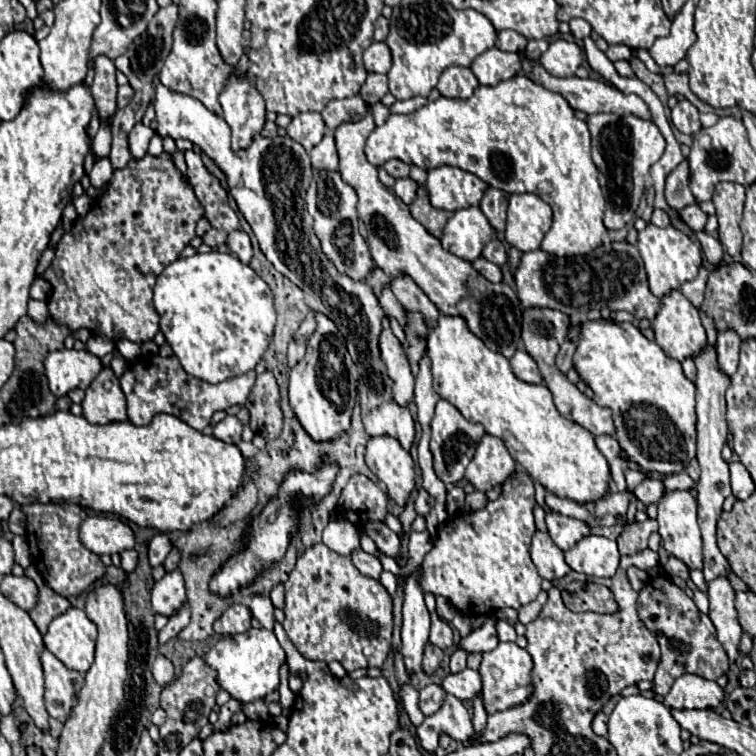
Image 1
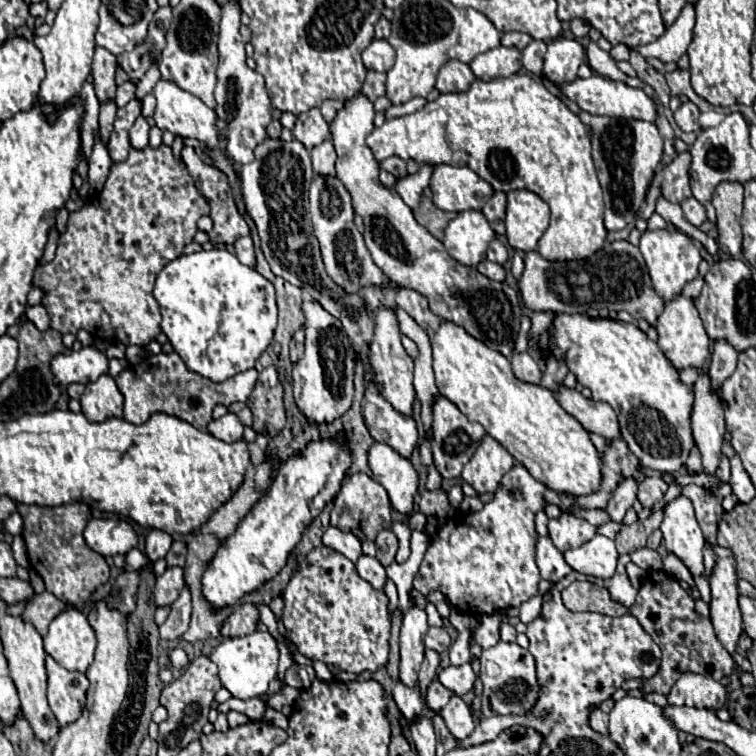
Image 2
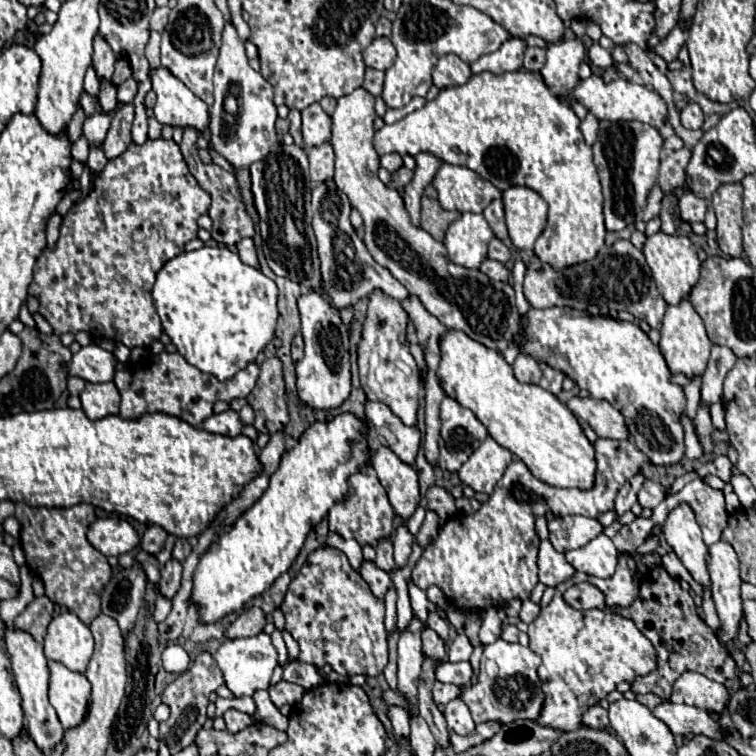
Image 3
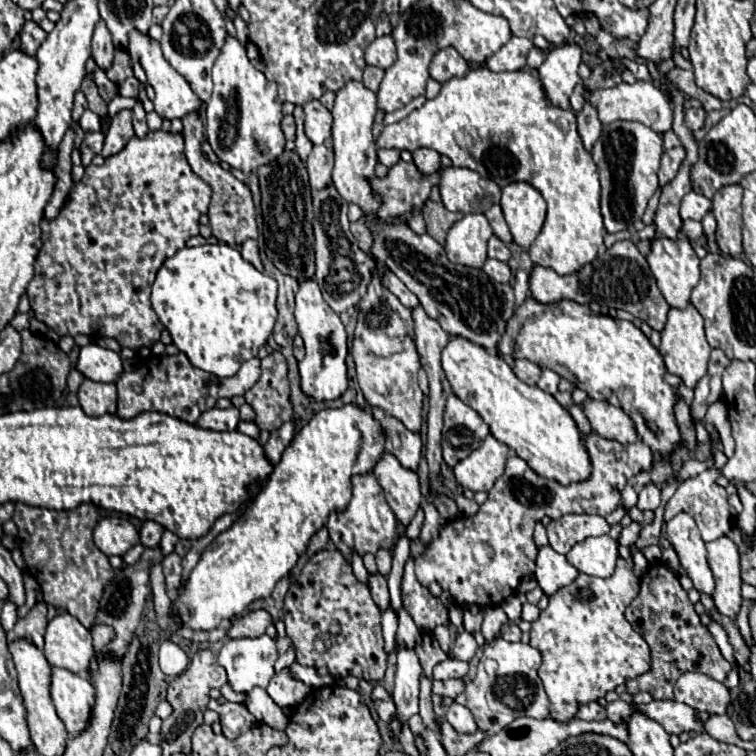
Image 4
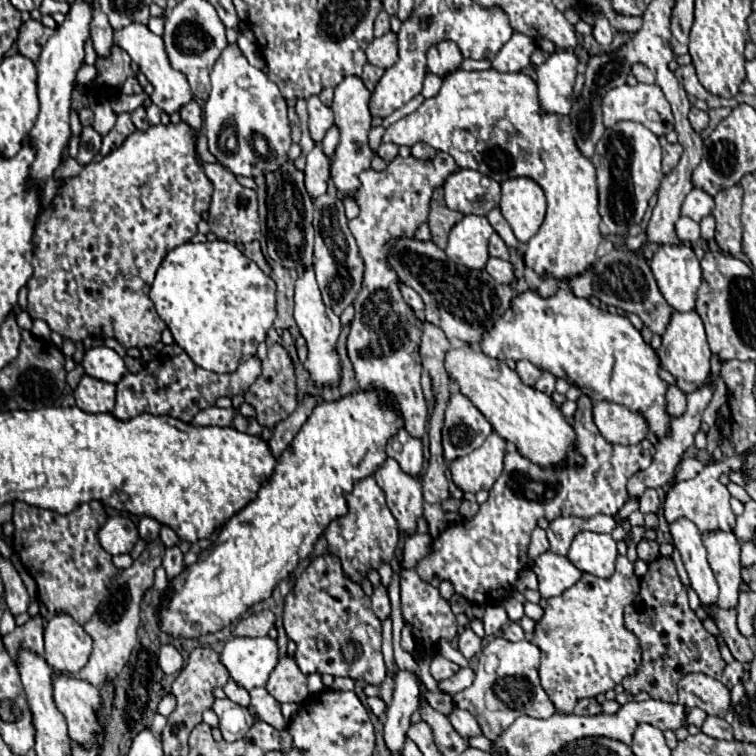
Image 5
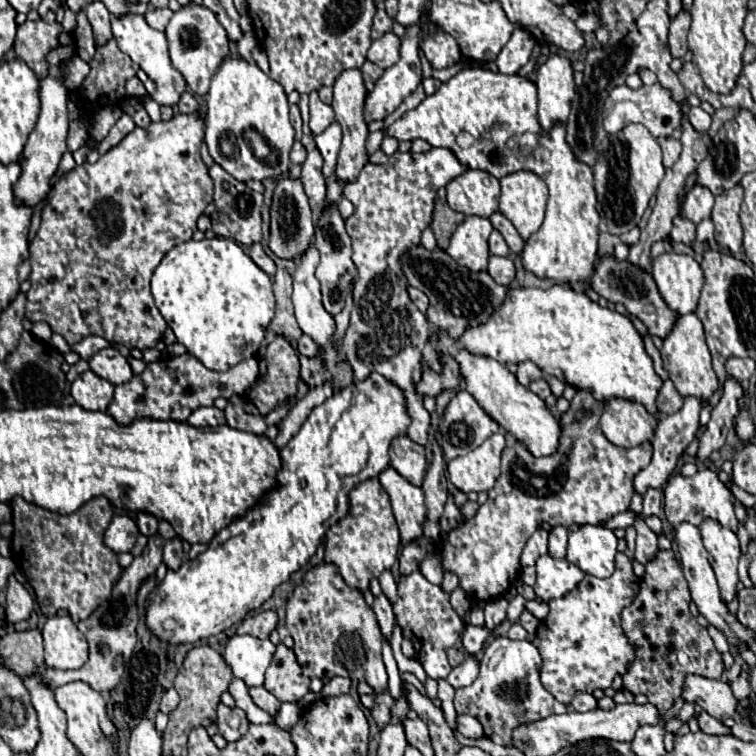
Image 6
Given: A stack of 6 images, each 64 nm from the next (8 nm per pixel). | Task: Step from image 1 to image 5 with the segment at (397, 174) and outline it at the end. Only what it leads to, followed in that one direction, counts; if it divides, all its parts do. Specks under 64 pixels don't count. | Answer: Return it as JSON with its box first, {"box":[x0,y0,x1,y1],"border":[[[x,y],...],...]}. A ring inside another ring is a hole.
{"box":[376,144,398,162],"border":[[[380,144],[378,152],[376,152],[384,162],[392,162],[398,156],[398,146],[396,144]]]}

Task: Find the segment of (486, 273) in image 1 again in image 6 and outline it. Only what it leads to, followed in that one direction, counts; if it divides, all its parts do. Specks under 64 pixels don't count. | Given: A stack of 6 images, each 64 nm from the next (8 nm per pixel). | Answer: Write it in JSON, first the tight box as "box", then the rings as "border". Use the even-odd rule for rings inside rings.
{"box":[488,256,514,286],"border":[[[490,256],[488,274],[502,286],[510,286],[514,282],[514,262],[510,258]]]}

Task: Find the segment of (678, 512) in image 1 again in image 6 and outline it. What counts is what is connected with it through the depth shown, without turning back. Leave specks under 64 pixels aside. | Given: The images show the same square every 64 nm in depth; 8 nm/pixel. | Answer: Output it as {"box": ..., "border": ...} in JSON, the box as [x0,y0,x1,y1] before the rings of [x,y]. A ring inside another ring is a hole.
{"box":[674,522,754,646],"border":[[[688,522],[678,524],[674,530],[676,530],[674,540],[676,540],[676,544],[678,544],[678,552],[680,552],[680,558],[682,558],[682,570],[684,570],[684,576],[686,576],[686,580],[688,580],[688,586],[690,586],[690,592],[692,592],[692,600],[696,602],[700,614],[728,638],[730,646],[736,646],[738,642],[750,644],[750,642],[754,640],[754,632],[746,630],[746,628],[736,620],[736,616],[728,614],[726,604],[722,604],[722,600],[720,600],[716,576],[714,576],[714,570],[712,570],[712,566],[710,566],[710,562],[708,562],[708,552],[706,552],[706,548],[704,548],[704,544],[702,544],[700,530],[698,530],[694,524],[688,524]]]}

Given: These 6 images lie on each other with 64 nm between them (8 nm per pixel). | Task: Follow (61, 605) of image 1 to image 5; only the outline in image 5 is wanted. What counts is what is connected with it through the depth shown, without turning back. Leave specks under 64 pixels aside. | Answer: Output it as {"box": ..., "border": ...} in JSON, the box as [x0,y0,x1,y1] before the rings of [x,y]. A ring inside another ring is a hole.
{"box":[4,614,44,658],"border":[[[36,614],[32,616],[24,626],[16,626],[14,632],[4,636],[4,646],[10,652],[12,658],[16,658],[16,650],[18,648],[28,648],[32,652],[38,652],[40,656],[44,654],[44,624],[42,624],[42,616]]]}

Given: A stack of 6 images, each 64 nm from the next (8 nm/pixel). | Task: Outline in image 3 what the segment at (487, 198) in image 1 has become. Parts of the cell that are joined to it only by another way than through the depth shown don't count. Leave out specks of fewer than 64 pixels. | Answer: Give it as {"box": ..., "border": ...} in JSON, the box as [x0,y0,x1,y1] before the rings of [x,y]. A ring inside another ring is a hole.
{"box":[484,198,508,240],"border":[[[496,198],[496,200],[492,200],[492,202],[486,206],[484,218],[488,220],[490,228],[494,230],[494,234],[496,234],[500,240],[506,240],[506,238],[508,238],[506,224],[504,224],[504,204],[502,204],[502,198]]]}

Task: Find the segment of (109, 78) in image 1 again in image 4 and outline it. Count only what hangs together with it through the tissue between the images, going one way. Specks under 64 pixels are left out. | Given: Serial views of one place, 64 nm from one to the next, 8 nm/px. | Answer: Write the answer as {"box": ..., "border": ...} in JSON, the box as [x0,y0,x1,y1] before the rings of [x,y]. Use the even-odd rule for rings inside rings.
{"box":[92,20,114,72],"border":[[[102,20],[98,22],[98,28],[94,30],[94,36],[92,36],[92,58],[96,66],[104,72],[112,66],[114,46],[110,44],[110,32],[106,32],[106,26],[102,24]]]}

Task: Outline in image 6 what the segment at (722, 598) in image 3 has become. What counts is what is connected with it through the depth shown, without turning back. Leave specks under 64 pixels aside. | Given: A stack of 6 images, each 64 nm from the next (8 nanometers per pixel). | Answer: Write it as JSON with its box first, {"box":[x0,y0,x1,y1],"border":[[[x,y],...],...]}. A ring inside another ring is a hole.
{"box":[700,520,740,602],"border":[[[706,520],[700,528],[704,546],[708,550],[708,560],[712,570],[718,578],[720,598],[722,602],[732,602],[736,598],[736,584],[738,584],[738,558],[740,558],[740,542],[736,534],[714,520]]]}

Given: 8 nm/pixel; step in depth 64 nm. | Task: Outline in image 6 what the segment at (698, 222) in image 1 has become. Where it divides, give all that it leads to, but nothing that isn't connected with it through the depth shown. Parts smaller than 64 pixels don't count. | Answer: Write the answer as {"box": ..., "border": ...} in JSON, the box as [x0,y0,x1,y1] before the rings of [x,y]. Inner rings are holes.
{"box":[684,184,714,224],"border":[[[696,184],[686,200],[684,200],[684,216],[688,220],[692,220],[694,224],[698,224],[700,220],[704,218],[710,218],[710,212],[712,212],[712,206],[714,206],[714,196],[708,188],[702,188],[700,184]]]}

